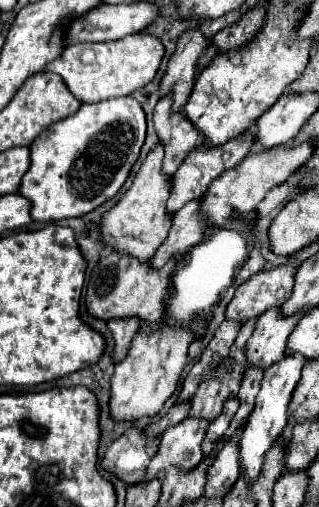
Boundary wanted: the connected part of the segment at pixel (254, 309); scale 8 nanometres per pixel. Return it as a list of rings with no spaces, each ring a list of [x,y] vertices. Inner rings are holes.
[[[278,266],[272,270],[262,270],[254,274],[248,282],[238,286],[238,294],[226,306],[226,320],[246,322],[260,316],[270,308],[282,306],[292,294],[294,286],[294,266]]]

